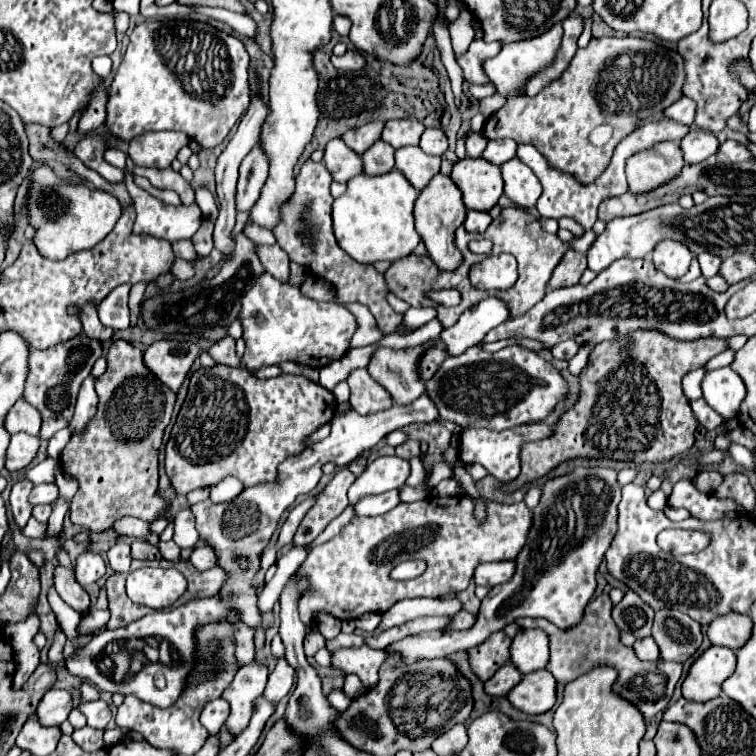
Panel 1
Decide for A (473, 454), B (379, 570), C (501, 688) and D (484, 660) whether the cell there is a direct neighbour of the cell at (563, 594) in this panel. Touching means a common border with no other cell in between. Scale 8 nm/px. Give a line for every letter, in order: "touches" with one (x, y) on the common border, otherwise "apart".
A: apart
B: touches (528, 534)
C: apart
D: touches (485, 639)

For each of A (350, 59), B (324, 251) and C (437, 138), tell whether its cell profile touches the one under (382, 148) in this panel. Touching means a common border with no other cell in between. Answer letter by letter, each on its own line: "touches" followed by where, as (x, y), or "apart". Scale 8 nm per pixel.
A: apart
B: apart
C: apart

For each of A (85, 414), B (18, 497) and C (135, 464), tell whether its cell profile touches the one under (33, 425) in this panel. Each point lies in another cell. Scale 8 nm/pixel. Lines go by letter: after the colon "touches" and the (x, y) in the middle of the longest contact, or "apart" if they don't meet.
A: apart
B: apart
C: apart

